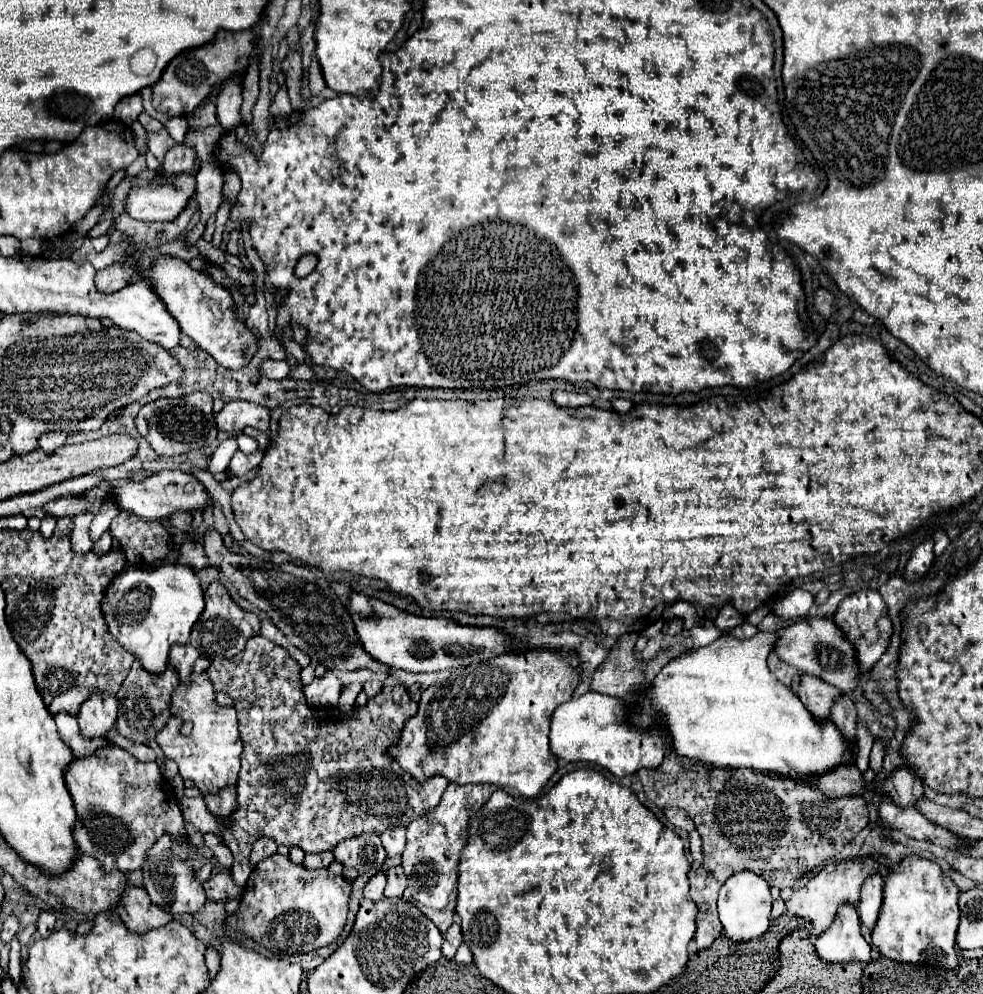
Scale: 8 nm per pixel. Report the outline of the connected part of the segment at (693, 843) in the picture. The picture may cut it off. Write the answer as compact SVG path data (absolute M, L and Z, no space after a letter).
M695 830L689 832L689 852L693 860L701 860L701 836Z

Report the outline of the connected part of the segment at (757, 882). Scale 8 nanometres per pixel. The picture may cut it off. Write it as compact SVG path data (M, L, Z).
M735 872L719 890L719 920L723 924L723 932L735 940L753 940L759 938L763 932L769 928L769 912L771 912L771 894L769 894L769 884L755 872Z

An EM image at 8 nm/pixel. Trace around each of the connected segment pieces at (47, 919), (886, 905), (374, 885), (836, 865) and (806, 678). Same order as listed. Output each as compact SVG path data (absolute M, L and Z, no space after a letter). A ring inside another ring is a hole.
M43 910L37 920L37 930L39 930L41 938L47 938L53 932L53 928L55 928L55 914L49 910Z
M915 854L905 856L885 878L883 906L875 928L871 930L871 942L879 952L897 962L931 964L941 968L955 968L959 964L955 934L959 926L957 908L959 888L941 872L935 862L923 860Z
M375 872L371 876L371 880L365 884L363 896L369 900L381 900L383 898L383 888L385 888L385 874L383 872Z
M849 860L849 862L833 862L833 864L827 864L817 876L813 876L801 890L793 892L791 900L787 902L787 910L789 914L793 916L799 916L799 918L805 918L813 924L813 928L817 930L817 934L821 934L823 930L827 930L831 926L831 922L835 920L835 914L837 914L837 908L843 904L843 902L851 902L855 904L859 900L859 892L861 892L861 886L865 882L865 878L869 878L871 874L885 874L887 870L883 866L879 866L877 862L873 860L867 860L867 862L855 862L855 860Z
M803 674L797 696L811 714L815 714L817 718L827 718L831 714L833 700L839 696L839 690L815 676Z

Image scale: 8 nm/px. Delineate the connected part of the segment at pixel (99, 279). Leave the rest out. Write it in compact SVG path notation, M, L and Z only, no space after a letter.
M131 258L127 264L111 264L97 272L95 288L105 294L113 294L127 286L127 280L133 276L137 268L137 258Z

